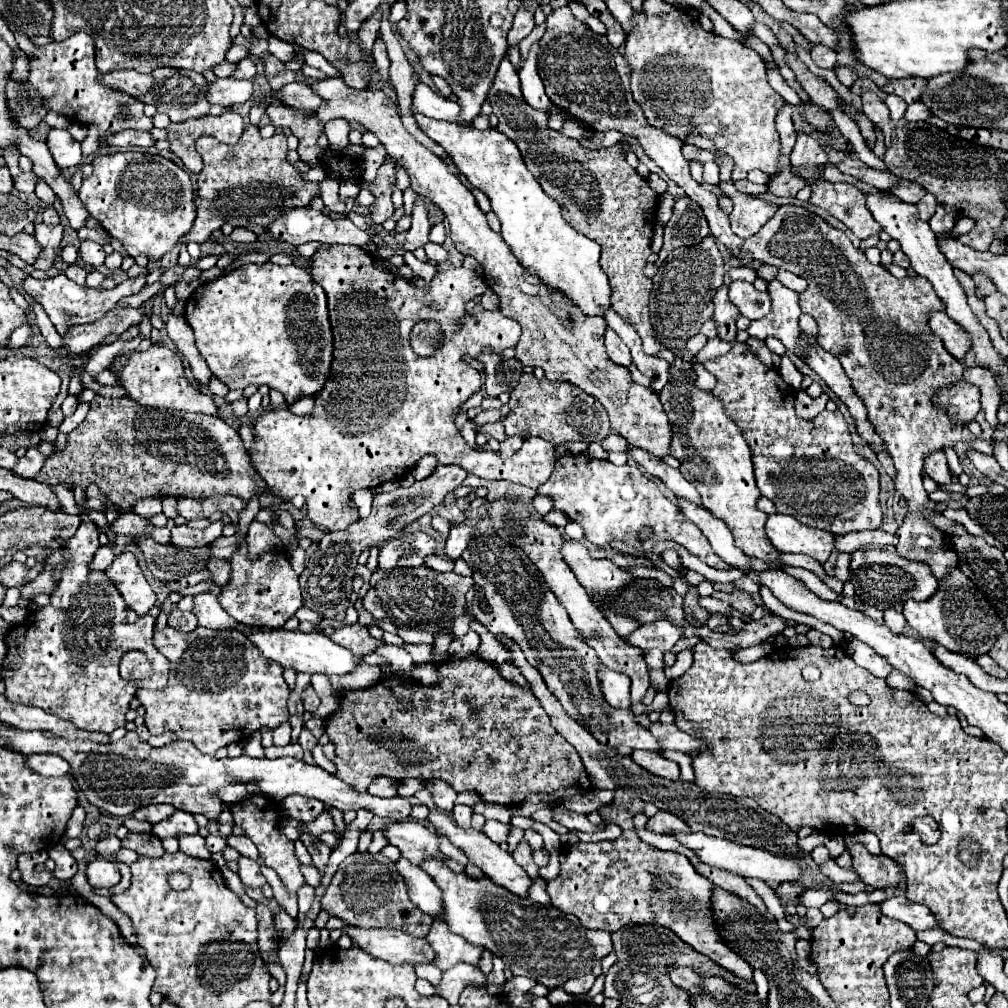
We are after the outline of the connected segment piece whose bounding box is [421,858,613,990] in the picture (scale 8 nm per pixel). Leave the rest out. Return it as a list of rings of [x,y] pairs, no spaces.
[[[435,858],[425,860],[421,868],[443,892],[443,920],[449,930],[501,956],[513,976],[533,978],[537,984],[553,990],[571,978],[591,972],[593,966],[613,950],[609,932],[591,932],[583,928],[575,916],[563,914],[553,906],[531,904],[531,900],[495,886],[487,876],[471,878],[467,874],[455,874],[447,864]]]

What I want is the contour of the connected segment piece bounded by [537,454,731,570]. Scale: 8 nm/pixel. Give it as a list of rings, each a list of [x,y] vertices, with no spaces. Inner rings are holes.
[[[567,454],[561,456],[555,464],[555,470],[551,478],[537,488],[539,494],[551,496],[555,502],[555,508],[567,514],[571,520],[575,520],[583,532],[585,538],[599,548],[609,548],[611,538],[623,540],[627,546],[633,546],[637,550],[651,552],[653,544],[659,540],[673,540],[681,546],[685,546],[691,554],[695,554],[701,562],[707,566],[713,566],[717,570],[731,570],[731,566],[713,552],[709,540],[703,536],[703,532],[691,524],[681,512],[679,506],[671,500],[667,500],[659,486],[645,478],[639,468],[635,466],[613,466],[609,460],[597,460],[589,454]],[[643,526],[649,526],[653,530],[653,536],[649,540],[639,540],[639,530]]]

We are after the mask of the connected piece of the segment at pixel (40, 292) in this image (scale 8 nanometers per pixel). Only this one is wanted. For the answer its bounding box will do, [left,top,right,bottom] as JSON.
[23,270,149,336]

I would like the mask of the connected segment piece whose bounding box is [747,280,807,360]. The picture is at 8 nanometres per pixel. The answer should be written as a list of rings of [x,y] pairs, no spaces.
[[[771,280],[767,294],[771,296],[771,312],[761,320],[753,320],[747,328],[747,334],[751,338],[759,338],[759,340],[775,336],[783,342],[783,346],[787,350],[791,350],[795,356],[805,360],[807,352],[799,344],[799,334],[801,334],[801,330],[799,330],[801,308],[797,302],[799,292],[793,292],[793,290],[785,288],[781,282]]]

